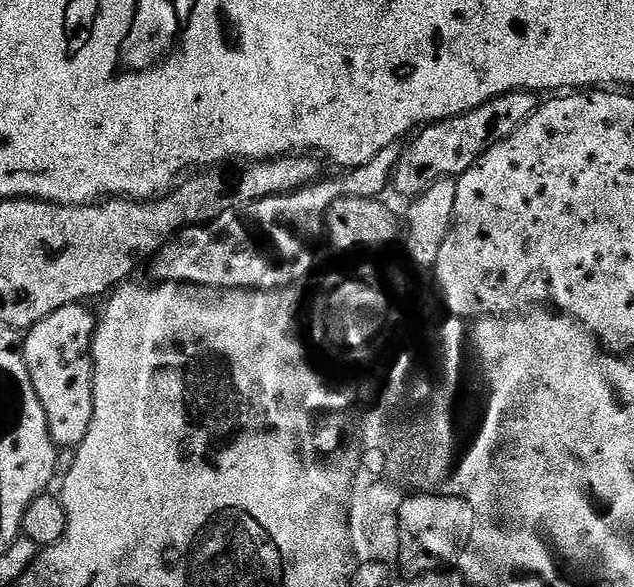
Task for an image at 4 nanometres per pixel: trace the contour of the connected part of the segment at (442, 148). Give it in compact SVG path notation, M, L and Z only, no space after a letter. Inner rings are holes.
M527 91L507 93L493 101L487 101L474 111L423 126L403 146L400 154L398 181L400 177L401 195L408 197L407 199L415 199L422 196L436 181L459 179L466 170L480 162L480 157L486 155L490 147L514 135L514 131L522 127L522 123L526 123L526 119L530 119L537 108L537 94Z

